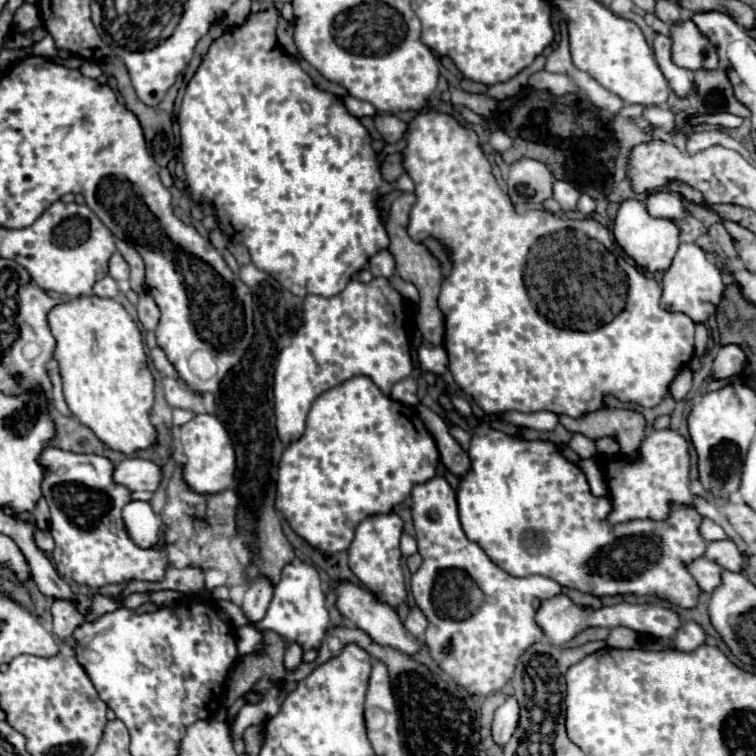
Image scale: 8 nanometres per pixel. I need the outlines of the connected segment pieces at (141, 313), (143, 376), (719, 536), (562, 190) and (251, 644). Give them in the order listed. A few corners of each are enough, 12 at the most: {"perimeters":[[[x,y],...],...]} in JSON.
{"perimeters":[[[139,294],[137,316],[155,330],[161,312],[151,294]],[[111,298],[49,312],[71,414],[113,450],[157,442],[143,336]],[[703,518],[699,534],[705,542],[725,540],[719,524],[709,518]],[[557,180],[553,198],[565,212],[577,210],[579,192],[573,184]],[[255,626],[237,628],[241,656],[263,652],[263,634]]]}

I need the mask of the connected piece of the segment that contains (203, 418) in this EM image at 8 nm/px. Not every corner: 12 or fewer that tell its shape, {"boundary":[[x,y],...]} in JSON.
{"boundary":[[217,416],[181,426],[191,490],[235,487],[235,448]]}

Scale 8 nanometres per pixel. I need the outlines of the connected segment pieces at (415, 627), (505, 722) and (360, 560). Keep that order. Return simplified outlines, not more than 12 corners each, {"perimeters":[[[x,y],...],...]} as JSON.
{"perimeters":[[[415,606],[405,624],[407,632],[421,638],[427,618]],[[513,696],[495,710],[493,740],[507,744],[519,722]],[[395,514],[367,516],[349,546],[355,576],[383,602],[407,600]]]}

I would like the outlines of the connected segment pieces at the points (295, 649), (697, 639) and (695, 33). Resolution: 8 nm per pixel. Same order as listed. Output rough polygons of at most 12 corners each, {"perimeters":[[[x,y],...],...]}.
{"perimeters":[[[289,644],[285,650],[285,668],[293,672],[303,662],[303,648]],[[697,622],[683,624],[675,648],[683,652],[705,642],[705,630]],[[689,18],[671,24],[673,62],[715,70],[717,48]]]}

